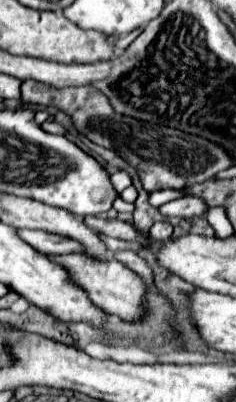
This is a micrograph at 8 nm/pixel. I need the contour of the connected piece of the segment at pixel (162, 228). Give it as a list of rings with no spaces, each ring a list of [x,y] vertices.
[[[158,221],[158,223],[154,223],[152,229],[150,229],[150,239],[152,239],[154,243],[168,241],[170,235],[172,235],[172,225],[166,223],[166,221]]]

